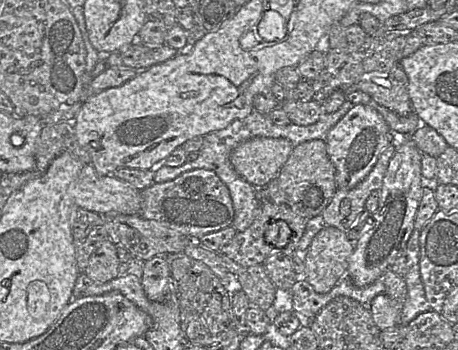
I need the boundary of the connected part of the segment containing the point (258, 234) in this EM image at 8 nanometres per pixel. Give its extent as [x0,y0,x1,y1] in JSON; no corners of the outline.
[218,201,309,275]

